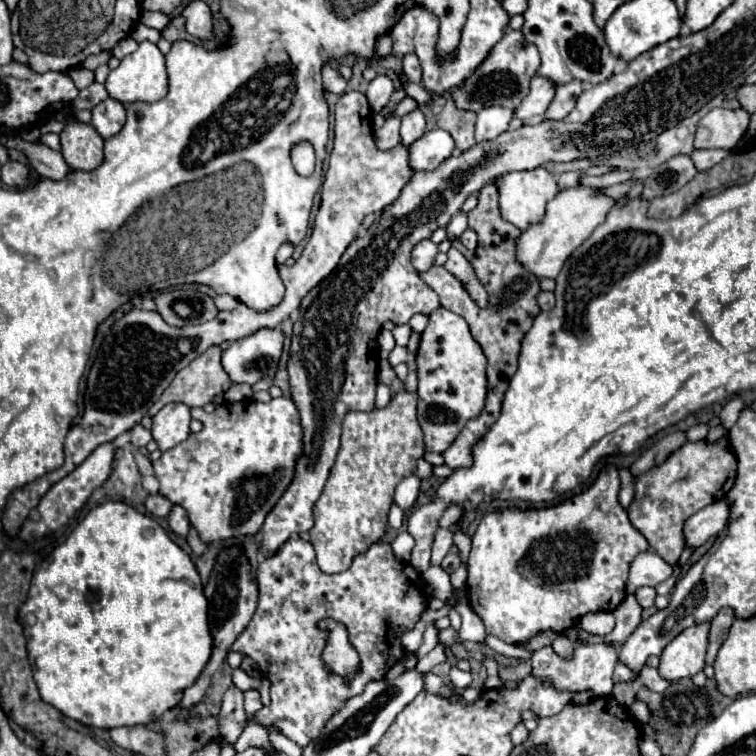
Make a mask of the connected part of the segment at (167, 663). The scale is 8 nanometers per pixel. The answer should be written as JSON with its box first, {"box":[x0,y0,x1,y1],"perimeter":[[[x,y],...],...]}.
{"box":[19,501,213,729],"perimeter":[[[107,501],[89,511],[89,515],[73,529],[73,533],[41,563],[31,579],[29,599],[19,609],[19,619],[25,627],[29,661],[33,667],[33,677],[39,687],[39,693],[45,703],[57,707],[65,717],[75,719],[89,727],[115,729],[115,727],[133,727],[141,723],[151,723],[159,719],[167,709],[173,709],[183,699],[183,691],[195,683],[207,659],[211,657],[213,637],[207,621],[207,599],[203,595],[203,585],[191,557],[169,539],[167,531],[147,515],[141,515],[123,501]]]}

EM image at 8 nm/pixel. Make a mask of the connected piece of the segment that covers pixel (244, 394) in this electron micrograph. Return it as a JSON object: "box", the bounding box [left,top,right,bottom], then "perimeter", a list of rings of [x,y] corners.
{"box":[225,385,251,403],"perimeter":[[[233,385],[227,393],[225,393],[225,401],[227,403],[237,403],[237,401],[245,401],[251,397],[251,391],[247,385]]]}

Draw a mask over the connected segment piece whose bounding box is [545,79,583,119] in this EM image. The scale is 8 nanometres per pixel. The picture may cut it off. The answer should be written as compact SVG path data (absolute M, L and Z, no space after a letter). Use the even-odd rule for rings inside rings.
M573 79L571 83L567 85L561 85L555 93L555 99L547 111L547 119L563 119L573 107L575 107L575 101L579 99L579 95L583 93L583 81L577 81Z

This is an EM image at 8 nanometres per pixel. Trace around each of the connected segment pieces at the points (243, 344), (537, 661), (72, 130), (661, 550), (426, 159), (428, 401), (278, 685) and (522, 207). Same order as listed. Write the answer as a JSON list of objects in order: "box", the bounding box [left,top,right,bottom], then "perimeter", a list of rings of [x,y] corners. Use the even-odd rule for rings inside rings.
[{"box":[223,327,285,385],"perimeter":[[[263,327],[253,335],[233,341],[223,351],[223,369],[233,383],[253,385],[263,377],[275,377],[285,333],[279,327]]]},{"box":[531,641,617,695],"perimeter":[[[575,641],[573,655],[569,659],[557,655],[551,645],[533,651],[531,655],[533,675],[539,675],[543,681],[551,681],[555,689],[561,691],[593,691],[599,695],[609,695],[613,689],[613,667],[617,665],[617,649],[615,643],[587,643],[587,641]]]},{"box":[59,121,103,171],"perimeter":[[[69,121],[59,137],[61,155],[69,169],[91,171],[103,161],[103,137],[89,123]]]},{"box":[627,437,737,565],"perimeter":[[[721,437],[715,443],[707,439],[687,441],[679,451],[671,453],[665,463],[635,477],[635,497],[627,509],[629,521],[663,561],[675,565],[685,549],[685,521],[709,503],[723,499],[733,487],[735,477],[737,457],[731,451],[729,437]]]},{"box":[407,129,455,171],"perimeter":[[[435,129],[435,131],[427,131],[427,135],[423,135],[423,139],[417,139],[407,149],[411,155],[413,171],[437,169],[445,159],[451,157],[451,153],[455,149],[455,141],[447,131]]]},{"box":[417,307,487,453],"perimeter":[[[439,307],[429,315],[429,323],[421,333],[417,351],[419,377],[419,425],[425,433],[427,451],[443,453],[467,421],[481,415],[487,399],[487,357],[481,345],[473,339],[467,321],[453,311]]]},{"box":[231,535,429,747],"perimeter":[[[293,535],[273,555],[265,557],[259,563],[255,577],[259,585],[259,605],[251,623],[237,637],[231,651],[251,657],[257,663],[261,675],[271,683],[271,705],[263,707],[255,715],[255,721],[261,723],[263,727],[267,725],[277,727],[283,735],[287,735],[299,747],[305,747],[313,737],[319,735],[323,725],[331,719],[335,709],[343,705],[345,699],[359,695],[371,679],[383,679],[387,671],[393,667],[393,663],[397,663],[405,655],[401,637],[407,629],[413,629],[415,623],[421,619],[421,613],[427,609],[429,595],[425,595],[423,591],[421,575],[407,561],[399,561],[393,555],[391,545],[387,543],[373,543],[369,551],[359,553],[353,559],[347,571],[337,575],[327,575],[317,565],[313,545]],[[329,615],[347,625],[349,639],[361,655],[361,665],[363,665],[361,673],[349,685],[341,677],[327,673],[319,661],[321,649],[325,645],[325,633],[317,629],[317,621]]]},{"box":[499,167,559,231],"perimeter":[[[537,167],[531,171],[513,171],[503,175],[499,185],[499,207],[501,207],[501,215],[505,221],[513,223],[515,227],[519,227],[521,231],[529,229],[531,225],[537,225],[543,221],[545,217],[545,205],[547,201],[551,201],[557,193],[559,187],[553,181],[553,177],[547,173],[545,167]]]}]

